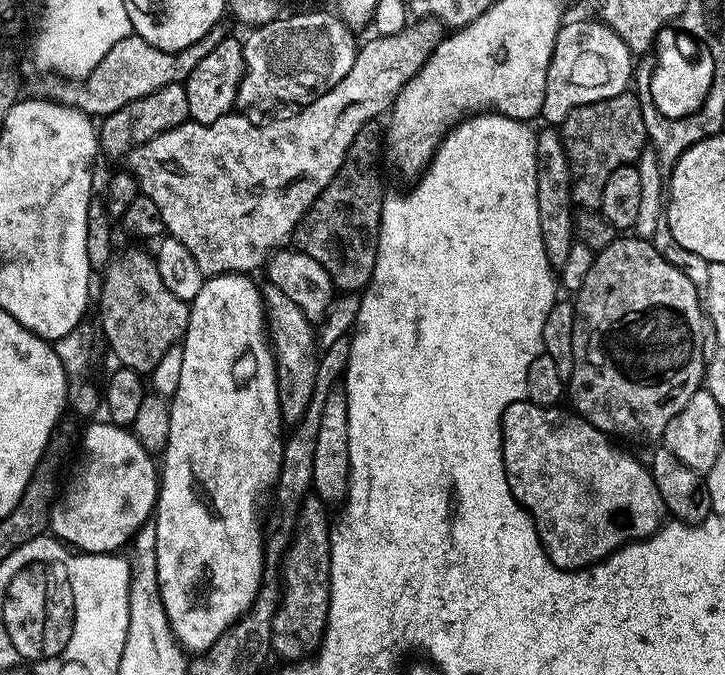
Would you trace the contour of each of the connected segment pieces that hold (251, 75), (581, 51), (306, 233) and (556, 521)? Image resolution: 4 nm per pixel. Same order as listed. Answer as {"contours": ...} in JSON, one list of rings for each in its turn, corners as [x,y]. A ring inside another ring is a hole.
{"contours":[[[[300,12],[297,16],[281,15],[268,24],[251,29],[248,37],[243,37],[244,46],[244,77],[240,83],[239,103],[260,104],[263,100],[281,100],[284,104],[292,104],[296,99],[300,102],[317,100],[326,94],[354,66],[358,40],[355,40],[353,29],[349,28],[339,15],[328,12]]],[[[569,19],[560,29],[546,78],[546,98],[540,111],[540,116],[548,119],[545,121],[549,125],[563,124],[576,108],[585,108],[587,104],[622,96],[629,91],[634,54],[614,29],[599,19],[591,19]]],[[[375,123],[362,126],[346,150],[346,158],[334,178],[304,211],[294,233],[294,244],[329,272],[333,289],[341,293],[359,293],[372,283],[378,258],[381,230],[380,211],[384,196],[380,192],[380,176],[376,167],[382,160],[382,132]]],[[[525,398],[504,411],[500,429],[504,443],[504,469],[514,498],[531,514],[552,565],[563,572],[578,572],[600,563],[618,548],[636,540],[647,540],[659,532],[666,520],[666,509],[645,461],[643,464],[630,453],[615,448],[608,433],[599,432],[575,411],[563,412],[562,409],[560,406],[544,408]]]]}

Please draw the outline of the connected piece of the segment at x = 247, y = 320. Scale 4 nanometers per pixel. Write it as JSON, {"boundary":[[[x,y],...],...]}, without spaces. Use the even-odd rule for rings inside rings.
{"boundary":[[[226,272],[226,273],[224,273],[224,275],[223,275],[223,276],[209,276],[209,277],[207,277],[207,279],[205,279],[205,282],[204,282],[204,285],[203,285],[203,286],[202,286],[202,288],[201,288],[201,290],[199,290],[199,291],[198,291],[198,296],[197,296],[197,297],[195,297],[195,298],[193,298],[193,300],[192,300],[192,301],[191,301],[191,303],[190,303],[190,307],[189,307],[189,310],[188,310],[188,329],[186,329],[186,331],[185,331],[185,332],[184,332],[184,339],[183,339],[183,341],[182,341],[182,378],[181,378],[181,380],[179,380],[179,381],[178,381],[178,390],[177,390],[177,391],[176,391],[176,392],[175,392],[175,394],[173,394],[173,396],[171,396],[171,397],[170,397],[170,438],[169,438],[169,439],[168,439],[168,444],[167,444],[167,446],[165,446],[165,448],[164,448],[164,450],[163,450],[163,453],[162,453],[162,467],[161,467],[161,468],[160,468],[160,469],[159,469],[159,474],[160,474],[160,492],[159,492],[159,494],[157,494],[157,496],[156,496],[156,511],[155,511],[155,513],[154,513],[154,523],[155,523],[155,525],[156,525],[156,573],[157,573],[157,574],[158,574],[158,586],[159,586],[159,587],[160,587],[160,597],[161,597],[161,598],[162,598],[162,604],[163,604],[163,606],[164,606],[164,609],[165,609],[165,610],[166,610],[166,618],[167,618],[167,619],[168,619],[168,621],[169,621],[169,622],[170,622],[170,626],[171,626],[171,627],[172,627],[172,633],[173,633],[173,634],[174,634],[174,635],[175,635],[175,636],[176,636],[176,642],[177,642],[177,644],[179,644],[179,645],[180,645],[180,647],[181,647],[181,648],[182,648],[182,649],[183,649],[183,650],[184,650],[184,652],[185,652],[185,653],[188,653],[188,654],[203,654],[203,653],[205,653],[205,652],[207,652],[207,651],[208,651],[208,649],[210,649],[210,648],[212,648],[212,647],[213,647],[213,646],[214,646],[214,644],[215,644],[215,642],[216,642],[216,640],[218,640],[218,639],[220,639],[220,637],[221,637],[221,636],[223,636],[223,635],[224,635],[224,633],[225,633],[225,632],[227,632],[227,631],[228,631],[228,629],[229,629],[229,628],[231,628],[231,627],[232,627],[232,625],[233,625],[233,624],[235,624],[235,623],[236,623],[236,621],[237,621],[237,620],[239,620],[239,619],[240,619],[240,617],[241,617],[241,616],[243,616],[243,615],[244,615],[244,613],[245,613],[245,612],[247,612],[247,611],[248,611],[248,609],[249,609],[249,608],[251,608],[251,607],[252,607],[252,603],[253,603],[253,602],[254,602],[254,598],[255,598],[255,597],[256,597],[256,595],[257,595],[257,594],[258,594],[258,590],[259,590],[259,589],[260,589],[260,578],[261,578],[261,576],[263,576],[263,575],[265,575],[265,570],[264,570],[264,529],[265,529],[265,527],[266,527],[266,524],[265,524],[265,521],[264,521],[264,520],[263,520],[263,519],[262,519],[262,512],[261,512],[261,516],[260,516],[260,507],[262,507],[262,506],[263,506],[263,504],[264,504],[264,499],[266,499],[266,498],[267,498],[267,496],[268,496],[268,499],[269,499],[269,496],[270,496],[270,493],[271,493],[271,492],[272,492],[272,491],[273,491],[273,489],[275,489],[275,486],[276,486],[276,483],[277,483],[277,482],[278,482],[278,478],[279,478],[279,477],[280,477],[280,471],[281,471],[281,470],[282,470],[282,454],[283,454],[283,453],[284,453],[284,442],[285,442],[285,439],[286,439],[286,428],[285,428],[285,425],[284,425],[284,424],[283,424],[283,423],[282,423],[282,421],[281,421],[281,419],[280,419],[280,403],[279,403],[279,402],[278,402],[278,382],[277,382],[277,381],[276,381],[276,357],[275,357],[275,356],[273,356],[273,354],[272,354],[272,346],[271,346],[271,343],[270,343],[270,341],[269,341],[269,339],[268,339],[268,334],[267,334],[267,331],[266,331],[266,313],[265,313],[265,310],[264,310],[264,297],[263,297],[263,295],[262,295],[262,292],[261,292],[261,289],[260,289],[260,288],[259,288],[259,287],[258,287],[258,288],[257,288],[257,289],[256,289],[256,284],[255,284],[255,282],[254,282],[254,281],[252,281],[252,279],[253,279],[253,277],[252,277],[252,276],[251,276],[251,275],[248,275],[248,274],[241,274],[241,273],[239,273],[239,272]]]}

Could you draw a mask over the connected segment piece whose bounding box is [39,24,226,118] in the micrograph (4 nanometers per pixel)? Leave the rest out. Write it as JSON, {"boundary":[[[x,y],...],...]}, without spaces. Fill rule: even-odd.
{"boundary":[[[216,25],[193,46],[174,52],[158,50],[158,46],[150,46],[150,42],[141,36],[130,34],[122,38],[122,42],[114,42],[114,46],[110,46],[110,54],[106,54],[106,58],[102,58],[102,62],[90,70],[85,80],[65,80],[63,76],[45,75],[39,95],[43,99],[53,100],[55,104],[77,108],[93,118],[110,116],[132,100],[142,100],[171,83],[184,83],[195,66],[224,40],[226,30],[223,28],[223,25]]]}

